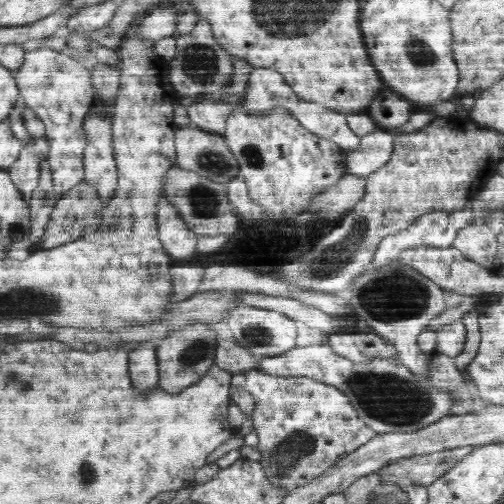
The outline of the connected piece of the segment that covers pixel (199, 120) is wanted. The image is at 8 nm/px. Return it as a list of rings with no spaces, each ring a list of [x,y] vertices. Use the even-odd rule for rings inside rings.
[[[201,98],[196,104],[187,104],[187,114],[190,120],[202,131],[223,134],[226,116],[236,106],[232,103],[220,103],[212,98]],[[200,102],[200,104],[198,104]]]

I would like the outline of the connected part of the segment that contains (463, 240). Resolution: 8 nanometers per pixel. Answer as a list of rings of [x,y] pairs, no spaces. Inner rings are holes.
[[[486,224],[484,225],[474,225],[467,226],[459,232],[458,236],[454,239],[453,245],[459,248],[465,257],[474,260],[476,263],[480,264],[482,267],[491,268],[493,261],[496,258],[498,239],[495,231]]]

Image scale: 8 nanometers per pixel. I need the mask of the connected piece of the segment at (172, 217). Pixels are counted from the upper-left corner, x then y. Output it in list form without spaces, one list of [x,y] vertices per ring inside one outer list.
[[[158,190],[158,200],[156,200],[156,228],[160,232],[160,242],[162,249],[172,259],[184,260],[190,256],[198,256],[197,242],[199,236],[188,228],[186,221],[179,215],[179,208],[171,203],[167,192]]]

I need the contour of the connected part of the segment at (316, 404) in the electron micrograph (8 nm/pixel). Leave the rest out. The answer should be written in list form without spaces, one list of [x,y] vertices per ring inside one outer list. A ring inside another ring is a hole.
[[[256,370],[238,373],[232,378],[232,385],[243,386],[255,401],[250,414],[232,406],[229,410],[232,420],[236,424],[250,420],[254,432],[259,436],[257,449],[261,452],[261,463],[265,465],[266,476],[278,486],[285,486],[288,491],[308,484],[312,478],[336,464],[347,452],[356,450],[377,435],[360,420],[342,391],[308,376],[276,376]]]

